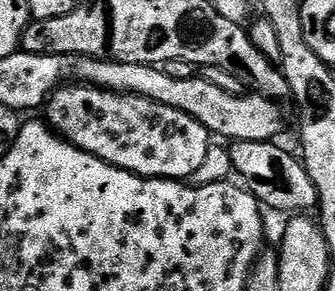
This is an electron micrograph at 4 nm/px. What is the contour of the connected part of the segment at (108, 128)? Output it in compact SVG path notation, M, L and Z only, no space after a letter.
M66 83L55 89L44 106L44 117L50 128L64 140L117 169L147 179L186 181L198 170L200 163L204 163L204 155L208 155L212 144L212 134L192 119L192 115L184 115L184 111L176 111L176 107L164 107L164 103L152 99L131 93L110 93L107 89L96 89L83 83Z

